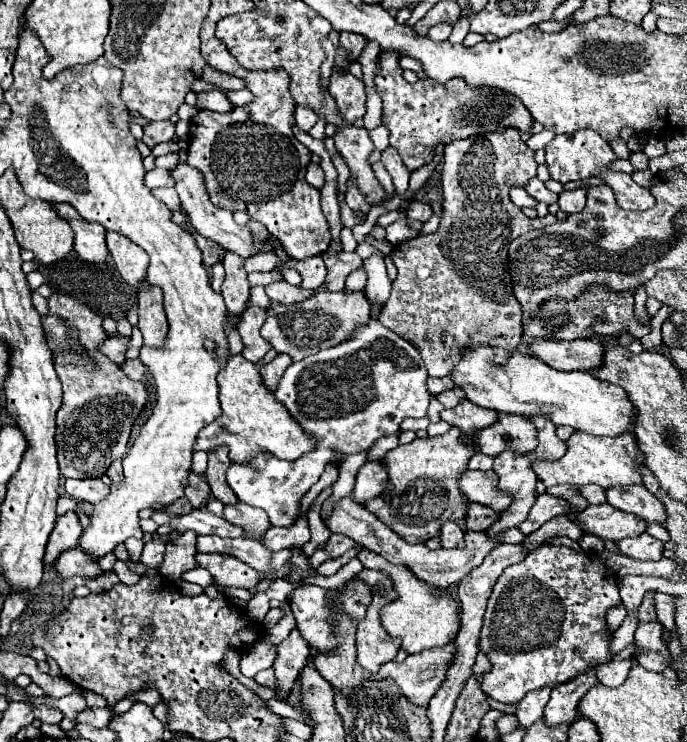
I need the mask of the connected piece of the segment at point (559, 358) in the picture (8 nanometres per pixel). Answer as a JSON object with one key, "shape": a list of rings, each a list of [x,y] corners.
{"shape":[[[535,337],[527,345],[529,351],[559,371],[587,371],[601,365],[603,347],[597,341],[577,339],[577,341],[555,341]]]}

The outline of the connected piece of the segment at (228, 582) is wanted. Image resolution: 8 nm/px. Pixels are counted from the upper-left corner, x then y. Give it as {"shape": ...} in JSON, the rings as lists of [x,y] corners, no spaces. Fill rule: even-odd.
{"shape":[[[197,553],[195,561],[199,567],[205,567],[213,579],[223,587],[255,587],[259,583],[259,573],[247,567],[243,561],[217,553]]]}

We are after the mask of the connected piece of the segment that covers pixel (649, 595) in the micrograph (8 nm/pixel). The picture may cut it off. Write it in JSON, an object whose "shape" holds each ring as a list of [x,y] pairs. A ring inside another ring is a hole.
{"shape":[[[647,591],[643,595],[643,601],[637,609],[637,621],[639,623],[651,623],[651,621],[657,621],[657,613],[655,613],[655,591]]]}

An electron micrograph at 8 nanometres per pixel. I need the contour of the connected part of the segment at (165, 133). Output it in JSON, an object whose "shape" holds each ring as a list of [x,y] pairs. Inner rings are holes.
{"shape":[[[149,121],[145,127],[143,127],[143,143],[153,147],[157,143],[163,143],[163,141],[171,141],[175,137],[175,123],[173,121]]]}

